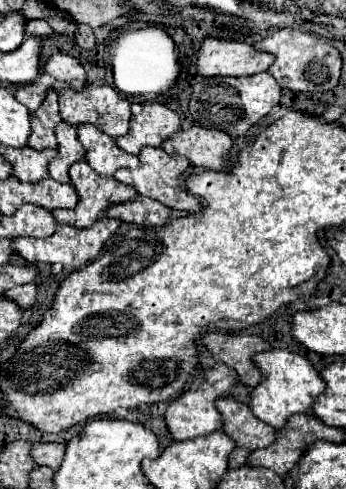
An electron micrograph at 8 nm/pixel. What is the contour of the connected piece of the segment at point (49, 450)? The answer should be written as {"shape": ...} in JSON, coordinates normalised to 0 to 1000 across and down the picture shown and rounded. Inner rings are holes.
{"shape":[[[104,906],[92,918],[92,939],[104,951],[139,951],[162,963],[185,939],[185,918],[185,906]]]}

